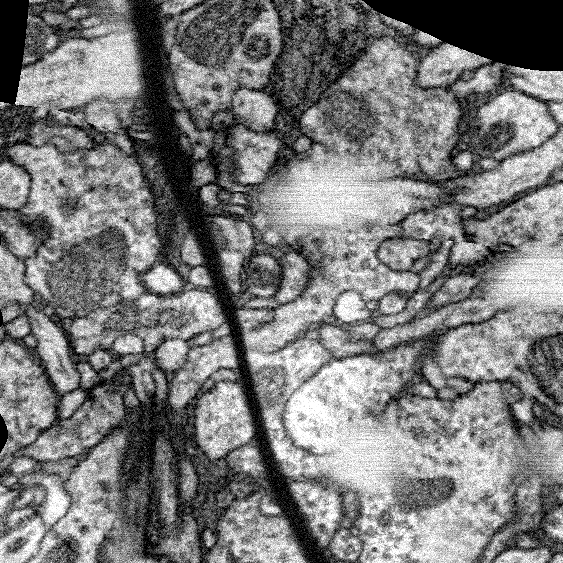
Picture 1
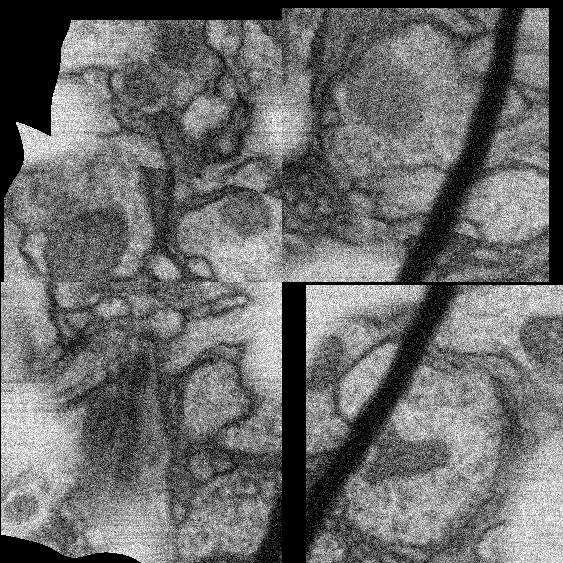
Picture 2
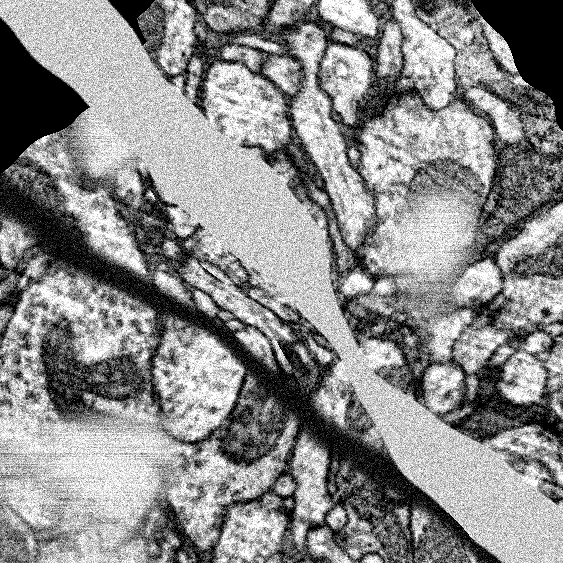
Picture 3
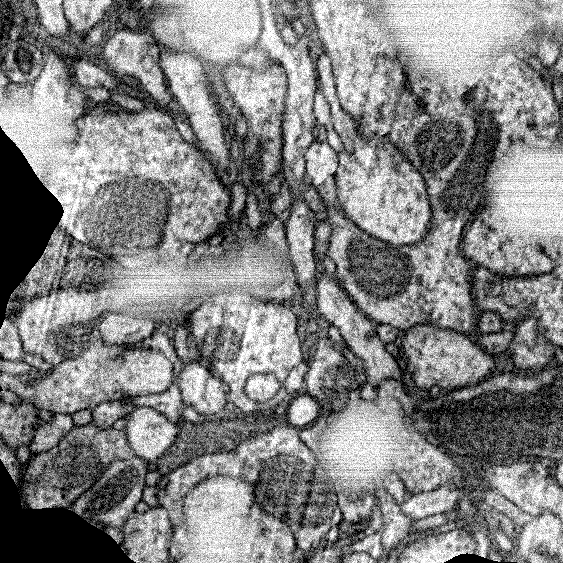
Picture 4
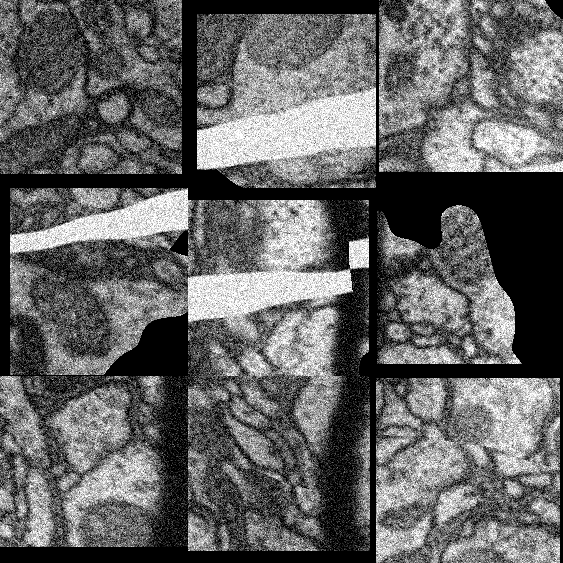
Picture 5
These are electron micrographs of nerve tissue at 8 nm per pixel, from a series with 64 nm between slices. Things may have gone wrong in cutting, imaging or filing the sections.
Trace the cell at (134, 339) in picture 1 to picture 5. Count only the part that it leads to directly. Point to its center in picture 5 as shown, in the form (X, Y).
(140, 19)

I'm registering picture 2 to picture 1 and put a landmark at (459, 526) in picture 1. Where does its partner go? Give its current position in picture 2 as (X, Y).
(448, 495)

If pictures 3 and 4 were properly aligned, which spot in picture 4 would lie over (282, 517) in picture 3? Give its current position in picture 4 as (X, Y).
(403, 360)

